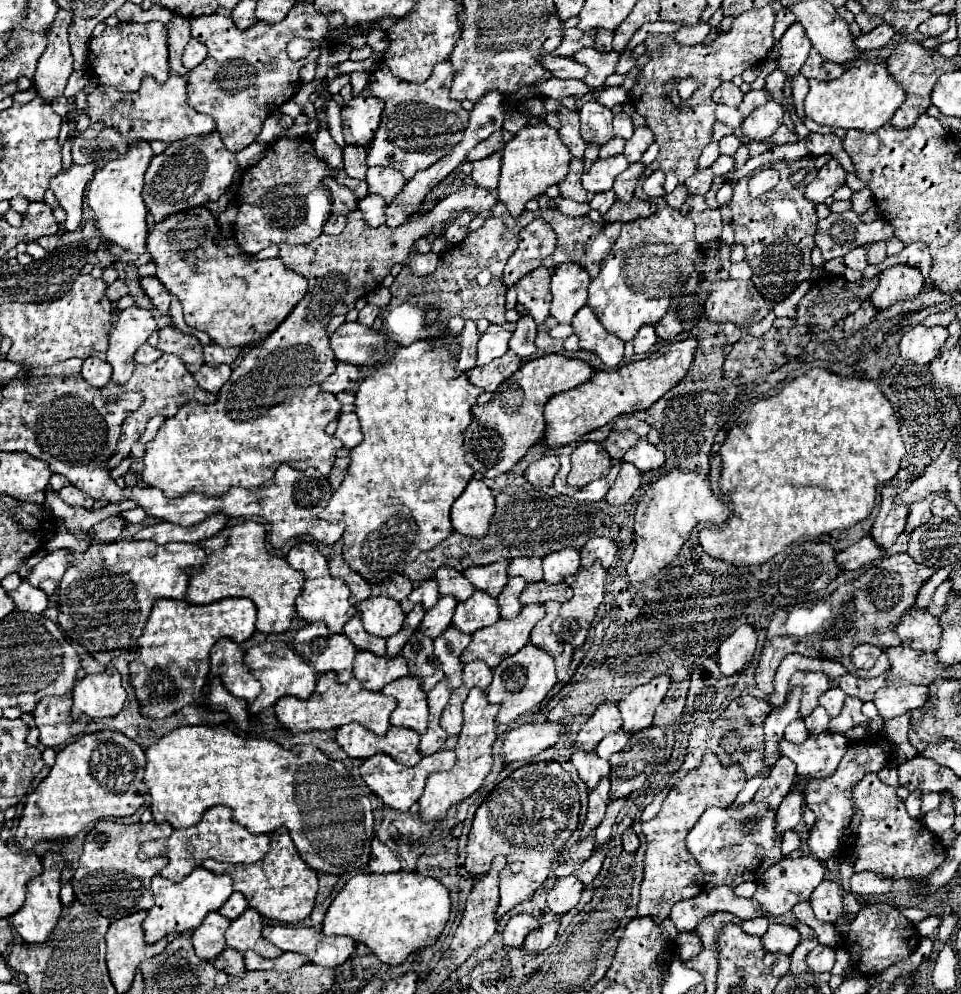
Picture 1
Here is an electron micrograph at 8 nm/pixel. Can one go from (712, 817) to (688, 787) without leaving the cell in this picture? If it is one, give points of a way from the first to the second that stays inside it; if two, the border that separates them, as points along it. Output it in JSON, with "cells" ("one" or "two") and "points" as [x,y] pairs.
{"cells":"two","points":[[706,887],[701,866],[699,866],[697,860],[687,850],[686,837],[707,808],[719,807],[725,809],[732,807]]}

